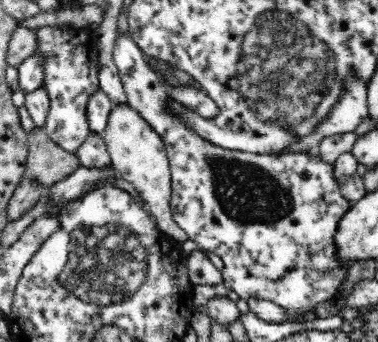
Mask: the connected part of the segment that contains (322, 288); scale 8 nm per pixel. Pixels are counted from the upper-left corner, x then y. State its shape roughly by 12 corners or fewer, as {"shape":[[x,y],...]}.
{"shape":[[129,34],[113,60],[161,135],[173,220],[226,288],[335,299],[352,203],[317,151],[224,149],[187,127]]}

